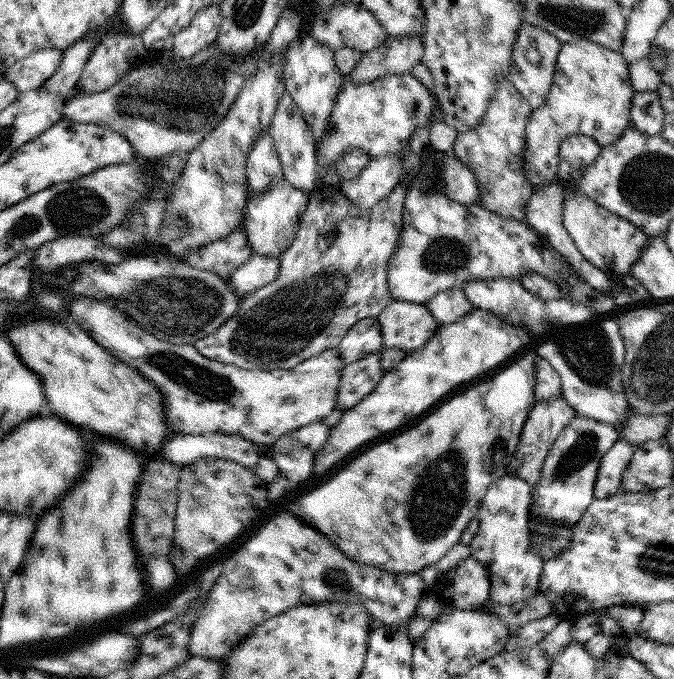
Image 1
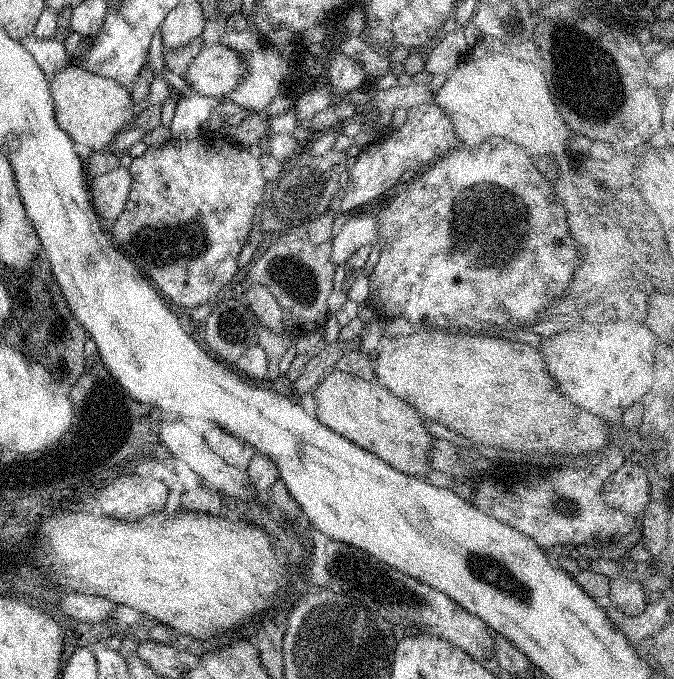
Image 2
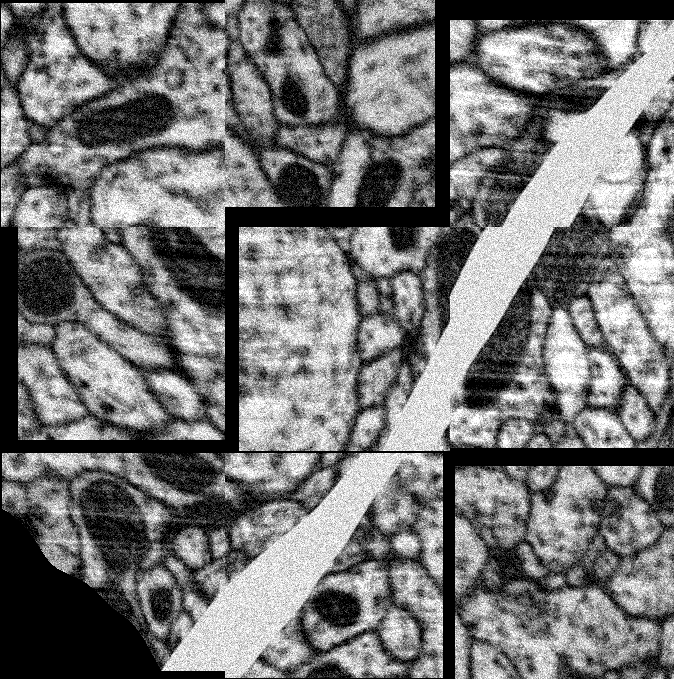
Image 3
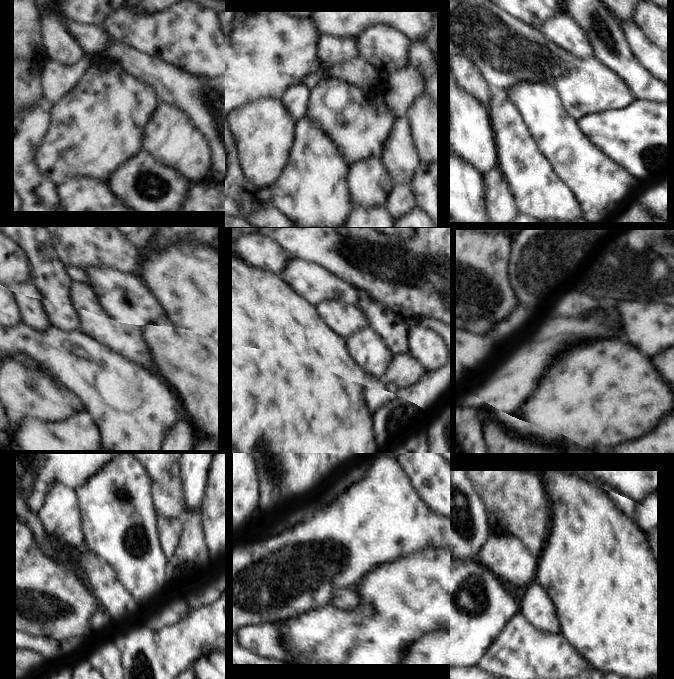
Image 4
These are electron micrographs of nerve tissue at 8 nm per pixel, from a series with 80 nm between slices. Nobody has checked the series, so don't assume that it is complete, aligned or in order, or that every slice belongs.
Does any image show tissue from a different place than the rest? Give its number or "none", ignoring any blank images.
2

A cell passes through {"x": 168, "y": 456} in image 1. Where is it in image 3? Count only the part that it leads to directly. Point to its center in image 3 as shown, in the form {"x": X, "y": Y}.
{"x": 322, "y": 143}

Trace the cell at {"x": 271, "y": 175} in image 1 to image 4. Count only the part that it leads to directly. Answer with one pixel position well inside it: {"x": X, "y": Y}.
{"x": 467, "y": 77}

